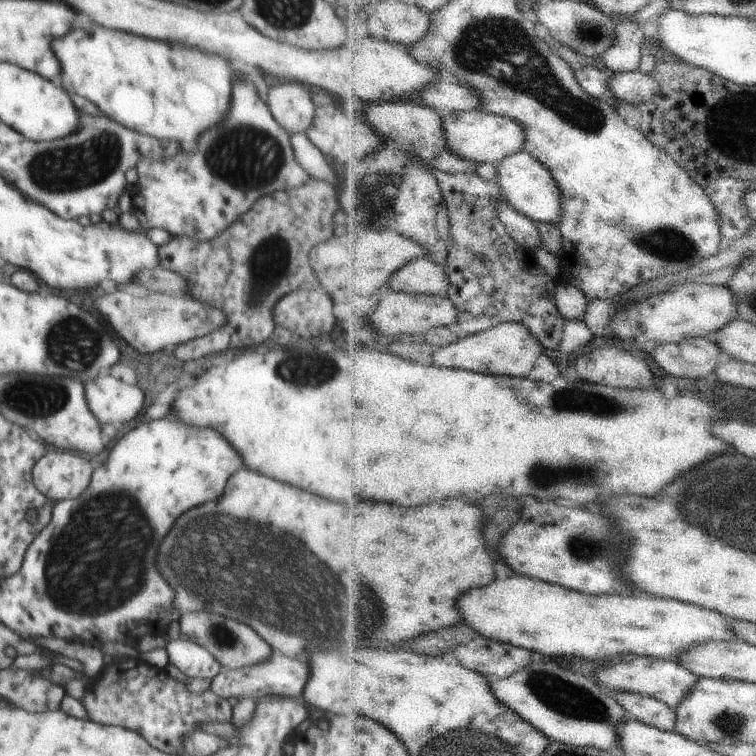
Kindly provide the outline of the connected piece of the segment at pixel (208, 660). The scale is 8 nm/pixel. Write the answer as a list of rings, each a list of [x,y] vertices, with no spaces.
[[[187,637],[167,640],[165,649],[169,662],[188,678],[212,680],[222,669],[208,650]]]

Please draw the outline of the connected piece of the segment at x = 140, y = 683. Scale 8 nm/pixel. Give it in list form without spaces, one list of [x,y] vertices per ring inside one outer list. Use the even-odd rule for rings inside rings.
[[[124,660],[120,664],[110,666],[104,676],[100,682],[94,682],[84,696],[84,706],[90,714],[90,720],[102,724],[118,724],[140,732],[154,748],[162,752],[176,754],[182,748],[180,738],[200,732],[204,723],[232,720],[233,706],[228,699],[214,694],[211,689],[202,694],[191,693],[164,668],[158,670],[138,660]]]

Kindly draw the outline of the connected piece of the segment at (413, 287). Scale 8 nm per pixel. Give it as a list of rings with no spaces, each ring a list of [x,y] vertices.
[[[420,256],[392,276],[387,290],[438,295],[439,292],[448,293],[451,286],[452,281],[447,267],[440,266],[430,257]]]

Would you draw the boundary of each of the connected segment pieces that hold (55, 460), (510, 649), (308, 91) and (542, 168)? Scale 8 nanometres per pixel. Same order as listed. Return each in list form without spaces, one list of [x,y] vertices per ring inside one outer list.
[[[57,449],[34,465],[32,480],[48,500],[78,498],[88,488],[93,470],[84,455]]]
[[[477,635],[454,652],[459,661],[487,676],[508,678],[532,664],[533,650]]]
[[[280,82],[270,88],[266,104],[272,118],[282,126],[288,136],[304,134],[313,123],[317,108],[312,100],[313,88],[302,82]]]
[[[526,151],[516,152],[496,164],[496,168],[497,183],[501,186],[503,196],[510,200],[510,204],[518,212],[527,214],[537,223],[548,222],[548,224],[560,225],[564,220],[565,212],[564,192],[558,180],[554,178],[552,170],[540,158]]]

